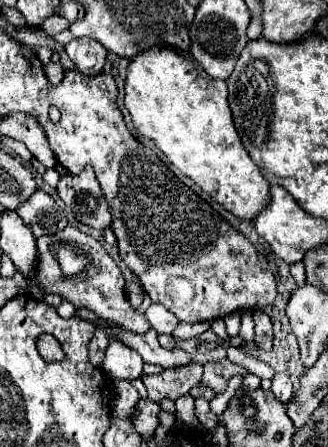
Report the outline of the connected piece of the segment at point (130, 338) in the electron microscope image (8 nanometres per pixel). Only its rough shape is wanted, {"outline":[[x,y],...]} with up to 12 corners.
{"outline":[[117,327],[119,339],[135,349],[145,363],[185,365],[191,357],[181,349],[163,349],[157,331],[143,335]]}

